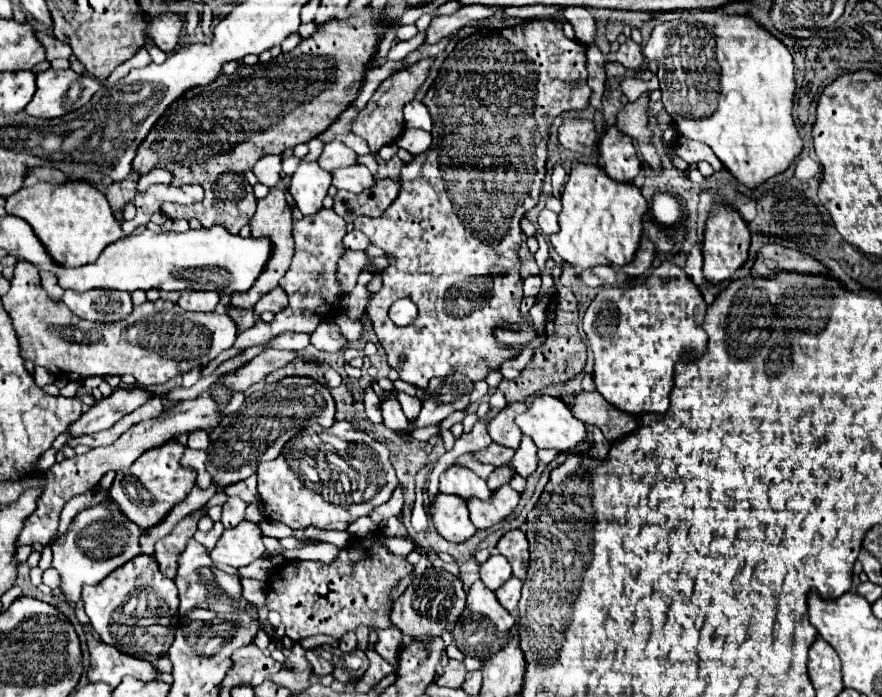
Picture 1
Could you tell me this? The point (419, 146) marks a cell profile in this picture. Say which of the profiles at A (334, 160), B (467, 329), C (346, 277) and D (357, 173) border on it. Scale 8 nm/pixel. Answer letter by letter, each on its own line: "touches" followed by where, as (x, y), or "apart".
A: apart
B: touches (429, 147)
C: apart
D: apart

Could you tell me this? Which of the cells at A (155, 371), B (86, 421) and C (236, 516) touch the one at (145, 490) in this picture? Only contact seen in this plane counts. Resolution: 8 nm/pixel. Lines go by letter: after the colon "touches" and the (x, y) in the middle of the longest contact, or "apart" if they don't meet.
A: apart
B: apart
C: apart

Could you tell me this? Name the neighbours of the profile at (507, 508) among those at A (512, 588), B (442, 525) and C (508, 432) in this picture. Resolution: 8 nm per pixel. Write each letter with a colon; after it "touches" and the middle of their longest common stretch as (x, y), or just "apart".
A: apart
B: touches (469, 516)
C: apart

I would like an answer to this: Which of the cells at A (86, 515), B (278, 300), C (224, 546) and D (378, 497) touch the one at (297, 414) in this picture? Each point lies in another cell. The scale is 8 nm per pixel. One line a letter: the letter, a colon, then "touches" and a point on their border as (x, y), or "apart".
A: touches (139, 542)
B: apart
C: apart
D: touches (291, 439)

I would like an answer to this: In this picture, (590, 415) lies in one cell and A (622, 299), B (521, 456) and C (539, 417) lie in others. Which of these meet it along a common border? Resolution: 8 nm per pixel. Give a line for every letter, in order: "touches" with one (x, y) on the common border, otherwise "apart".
A: touches (614, 406)
B: apart
C: touches (578, 418)

